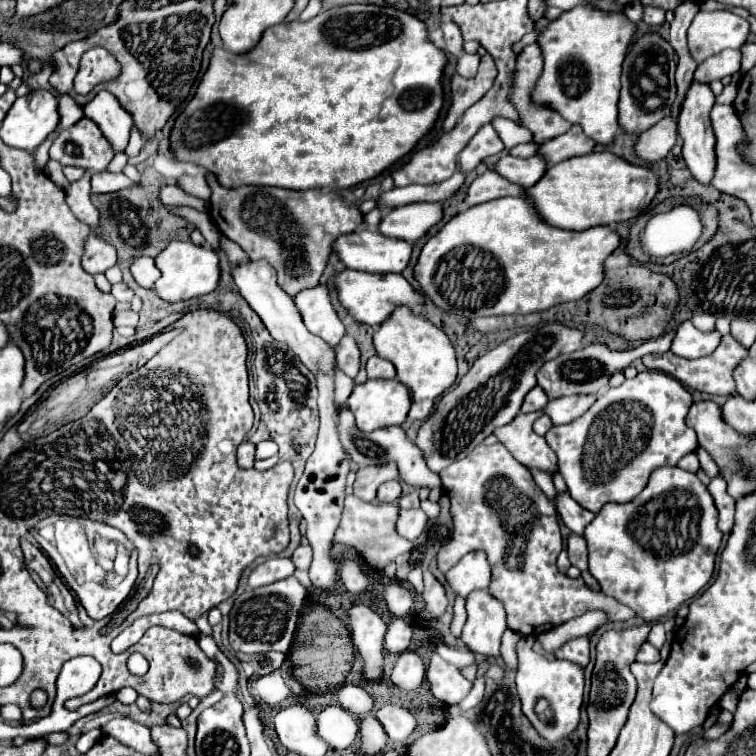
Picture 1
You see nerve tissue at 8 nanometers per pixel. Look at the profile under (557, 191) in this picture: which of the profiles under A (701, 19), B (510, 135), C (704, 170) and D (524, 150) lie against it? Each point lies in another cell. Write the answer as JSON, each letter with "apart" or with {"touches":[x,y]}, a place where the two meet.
{"A":"apart","B":"apart","C":"apart","D":"apart"}

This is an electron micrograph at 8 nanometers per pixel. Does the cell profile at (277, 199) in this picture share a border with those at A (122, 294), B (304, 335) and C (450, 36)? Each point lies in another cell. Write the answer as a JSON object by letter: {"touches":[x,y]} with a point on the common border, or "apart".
{"A":"apart","B":{"touches":[276,275]},"C":"apart"}

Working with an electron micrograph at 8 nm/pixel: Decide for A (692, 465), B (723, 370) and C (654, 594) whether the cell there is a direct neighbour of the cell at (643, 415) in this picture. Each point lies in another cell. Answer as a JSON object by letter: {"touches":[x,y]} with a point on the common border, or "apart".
{"A":{"touches":[684,456]},"B":{"touches":[671,376]},"C":{"touches":[639,493]}}

